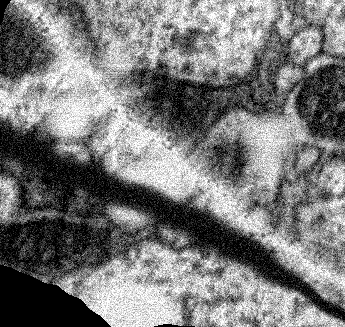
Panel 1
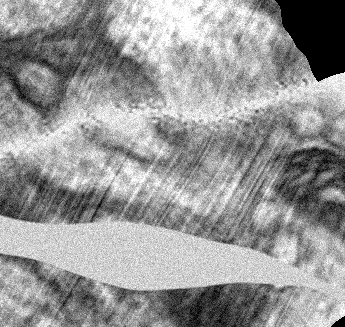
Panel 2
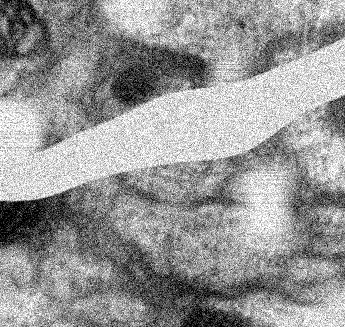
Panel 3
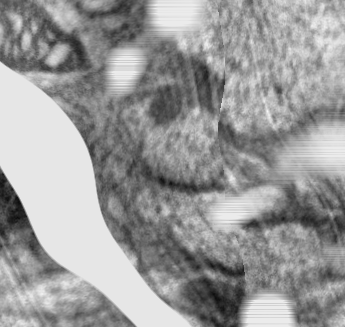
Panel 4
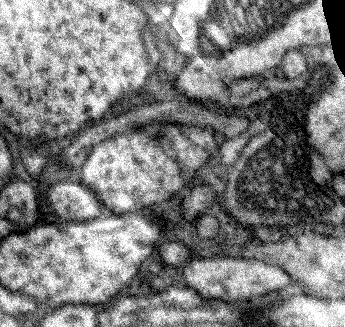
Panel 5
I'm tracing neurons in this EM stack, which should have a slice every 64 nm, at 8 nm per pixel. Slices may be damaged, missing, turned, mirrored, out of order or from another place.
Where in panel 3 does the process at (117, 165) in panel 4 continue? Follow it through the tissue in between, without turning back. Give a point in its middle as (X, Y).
(81, 201)

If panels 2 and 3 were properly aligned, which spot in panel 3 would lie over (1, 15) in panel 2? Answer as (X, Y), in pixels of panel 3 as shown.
(331, 172)

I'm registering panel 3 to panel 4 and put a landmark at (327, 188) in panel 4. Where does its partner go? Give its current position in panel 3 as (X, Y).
(303, 169)

